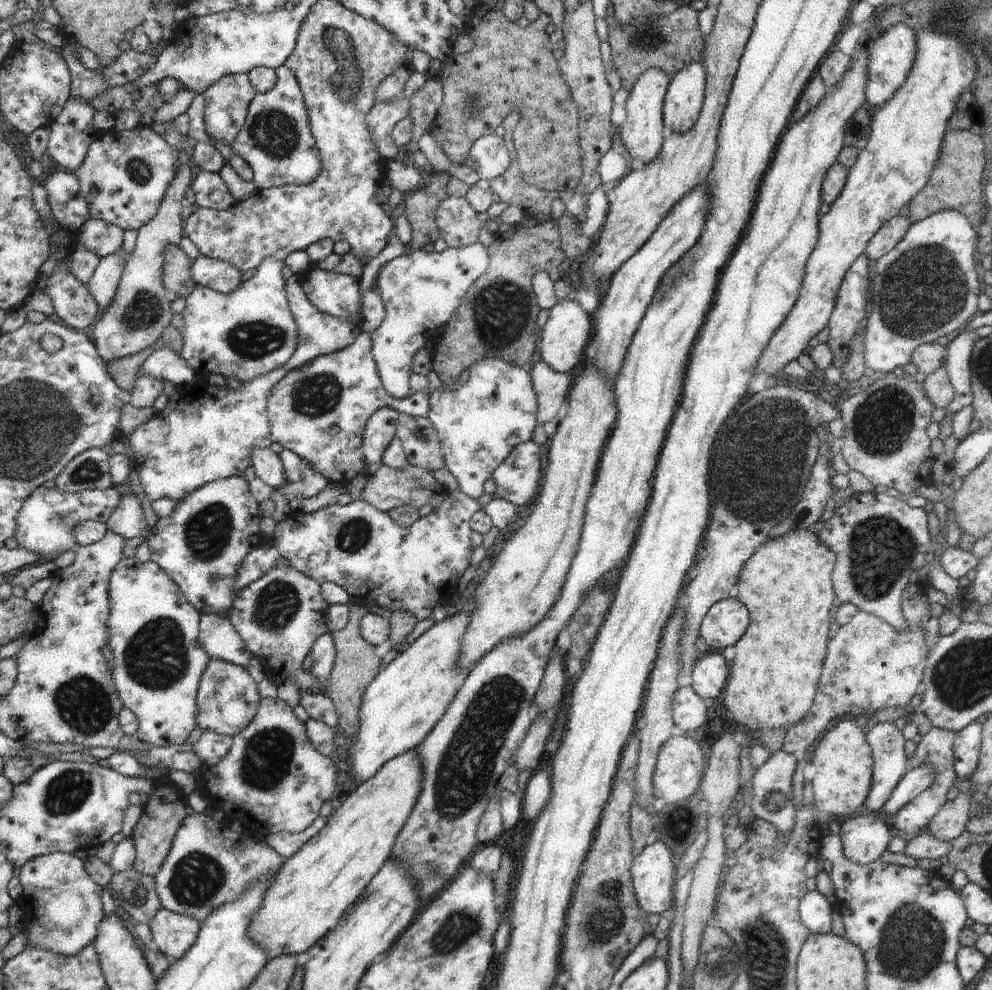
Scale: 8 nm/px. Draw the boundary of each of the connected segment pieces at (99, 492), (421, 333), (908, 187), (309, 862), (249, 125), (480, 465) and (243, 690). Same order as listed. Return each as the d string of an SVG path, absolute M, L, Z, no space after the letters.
M112 486L107 489L92 489L91 491L82 491L79 493L62 492L56 487L51 489L38 487L24 502L20 512L16 517L16 538L19 547L31 550L41 555L50 557L55 560L58 555L67 550L74 550L72 545L76 544L71 535L71 530L74 525L82 521L98 521L104 523L110 518L110 515L118 508L121 499L120 491Z
M478 242L459 249L448 248L441 253L427 253L420 249L408 256L397 257L380 268L374 284L376 291L382 297L382 302L384 302L385 317L381 325L370 335L371 351L382 384L390 396L396 400L409 396L411 393L409 378L413 373L414 354L428 346L438 333L439 328L450 320L474 281L489 270L489 262L487 248Z
M915 30L915 35L917 51L911 71L894 96L883 107L871 111L868 143L849 168L844 188L838 198L830 203L828 213L819 219L816 248L807 260L798 300L762 351L754 376L761 372L766 372L771 378L778 376L788 362L797 360L804 353L808 342L829 323L840 285L852 263L865 252L878 229L892 217L899 215L900 210L926 186L932 169L939 160L946 123L956 111L961 92L974 80L976 67L967 45L958 43L957 36L943 35L931 30Z
M416 749L389 760L371 779L352 788L343 805L327 817L324 828L298 852L285 859L277 870L275 879L263 896L259 911L255 912L248 927L249 936L267 952L269 959L284 955L304 956L312 945L340 922L342 915L360 898L374 875L389 860L396 837L410 816L421 789L423 765Z
M286 65L279 66L275 71L277 81L274 88L265 93L255 93L252 102L248 105L246 120L231 144L233 154L247 162L252 169L253 183L258 190L270 187L307 185L316 180L321 171L319 150L311 133L310 121L298 81Z
M482 359L470 368L469 380L460 384L456 390L441 387L429 394L429 411L426 416L433 424L444 455L445 466L458 480L458 490L466 496L478 500L484 489L482 485L494 470L519 444L532 441L537 421L537 396L535 395L531 374L523 367L500 359Z
M211 658L199 680L196 726L203 732L214 731L219 735L233 737L252 722L261 698L257 683L246 668L227 660Z

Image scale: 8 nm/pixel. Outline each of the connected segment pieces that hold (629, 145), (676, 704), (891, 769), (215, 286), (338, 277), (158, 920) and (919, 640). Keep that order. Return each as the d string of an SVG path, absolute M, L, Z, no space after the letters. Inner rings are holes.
M649 68L629 91L624 105L627 119L618 128L618 136L632 158L640 158L646 165L656 158L666 139L663 123L663 100L671 78L659 68Z
M680 687L673 700L673 721L686 733L706 724L708 709L704 699L690 687Z
M878 723L866 735L873 758L871 787L863 804L868 812L880 813L892 791L909 770L904 736L894 723Z
M200 255L191 262L190 272L196 285L202 285L219 293L234 292L247 275L230 263Z
M309 268L300 286L318 310L348 320L362 314L359 282L356 276Z
M162 907L149 922L152 946L170 960L178 960L197 939L201 926L192 917L179 915Z
M919 582L909 584L904 590L901 609L906 629L896 631L872 613L858 611L848 624L842 625L836 636L828 642L828 652L821 670L818 688L809 713L785 734L783 750L791 755L802 755L822 732L830 720L846 716L846 711L858 706L876 712L880 708L905 707L922 688L922 677L929 647L925 643L930 602L926 586Z

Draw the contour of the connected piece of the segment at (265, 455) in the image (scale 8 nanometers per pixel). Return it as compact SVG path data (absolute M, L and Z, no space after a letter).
M254 447L250 453L251 466L255 468L256 476L261 478L268 486L271 486L273 490L279 489L286 480L280 459L270 448Z

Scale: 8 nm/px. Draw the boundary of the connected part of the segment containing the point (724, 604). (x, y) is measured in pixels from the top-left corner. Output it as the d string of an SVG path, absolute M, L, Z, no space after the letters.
M736 598L717 602L706 613L699 628L699 637L712 651L722 652L726 646L735 645L746 632L750 622L748 609Z

